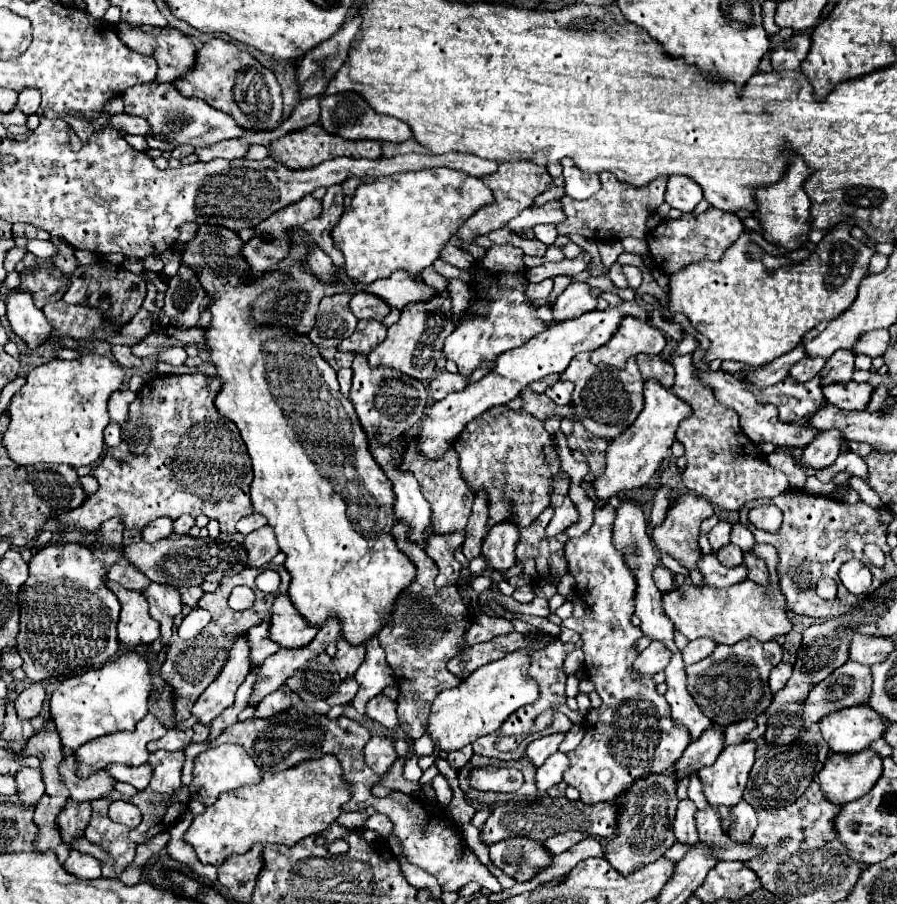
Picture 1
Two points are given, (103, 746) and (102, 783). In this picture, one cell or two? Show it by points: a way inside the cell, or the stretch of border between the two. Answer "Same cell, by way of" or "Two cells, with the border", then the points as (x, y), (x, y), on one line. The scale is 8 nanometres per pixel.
Two cells, with the border (73, 755), (75, 762), (77, 763), (77, 774), (81, 778), (86, 778), (89, 777), (92, 773), (97, 773), (101, 770), (106, 770)

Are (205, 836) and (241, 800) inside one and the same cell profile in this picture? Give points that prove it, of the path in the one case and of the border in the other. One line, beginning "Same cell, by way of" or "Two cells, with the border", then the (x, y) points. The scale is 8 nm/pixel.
Same cell, by way of (222, 818)

